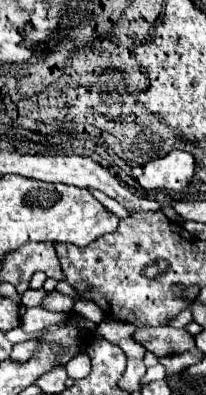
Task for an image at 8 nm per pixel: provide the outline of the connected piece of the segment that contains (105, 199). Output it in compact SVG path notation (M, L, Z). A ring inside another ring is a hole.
M91 190L93 192L93 196L109 210L109 212L113 212L115 216L119 216L119 218L125 218L125 216L131 216L131 212L127 210L127 208L123 208L117 200L113 200L113 198L109 198L109 196L105 196L103 192L99 192L99 190Z

